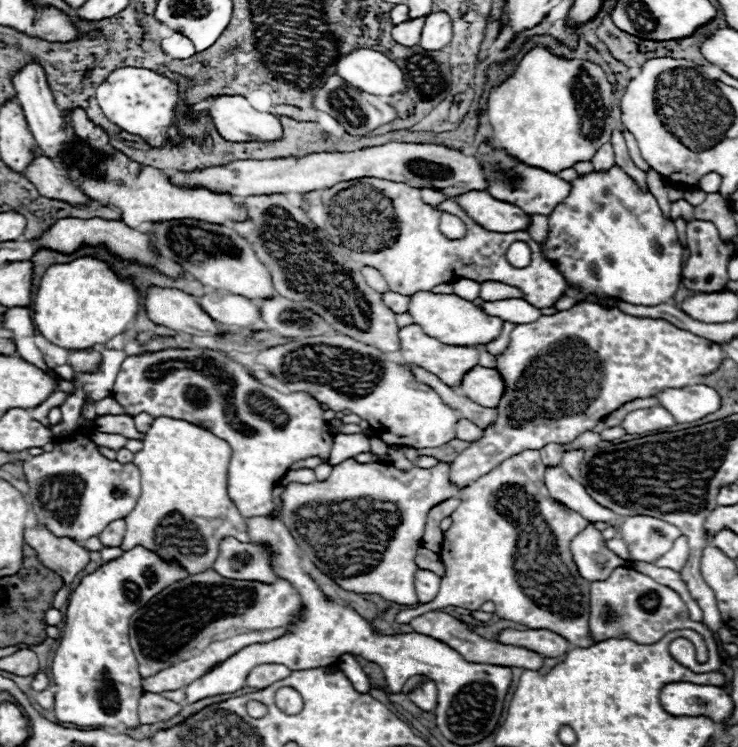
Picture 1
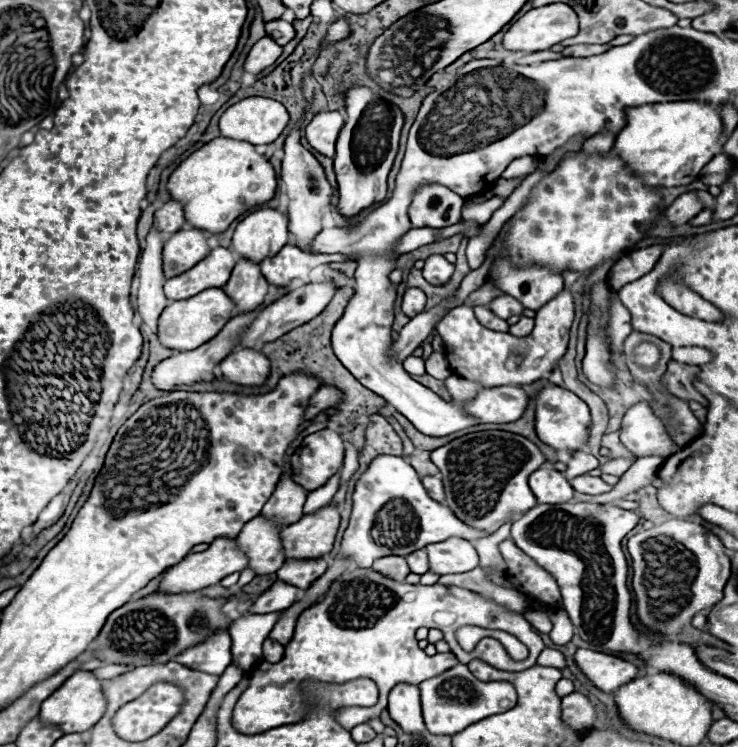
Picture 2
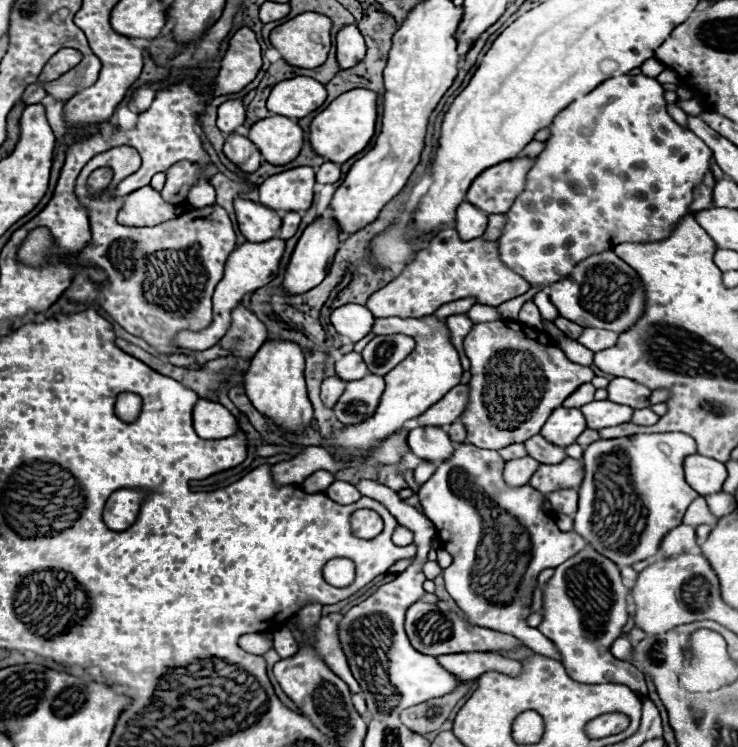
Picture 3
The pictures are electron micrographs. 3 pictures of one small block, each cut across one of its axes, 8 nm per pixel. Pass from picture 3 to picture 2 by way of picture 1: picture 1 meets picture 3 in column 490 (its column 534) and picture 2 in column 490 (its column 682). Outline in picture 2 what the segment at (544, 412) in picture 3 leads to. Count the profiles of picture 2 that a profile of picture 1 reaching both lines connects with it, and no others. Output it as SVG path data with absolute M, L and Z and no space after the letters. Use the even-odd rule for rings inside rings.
M564 288L556 298L552 298L552 302L548 302L536 312L536 326L524 338L484 328L474 318L472 308L468 306L458 306L450 310L438 322L436 332L440 334L446 346L444 352L454 374L480 382L484 388L492 388L510 384L530 384L552 372L556 362L566 352L568 330L572 320L574 320L574 296L568 288Z

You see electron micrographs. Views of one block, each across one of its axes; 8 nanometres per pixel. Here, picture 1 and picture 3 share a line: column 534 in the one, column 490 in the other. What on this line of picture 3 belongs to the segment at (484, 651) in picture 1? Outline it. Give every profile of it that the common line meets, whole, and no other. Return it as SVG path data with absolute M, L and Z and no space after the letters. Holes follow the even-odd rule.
M496 652L446 654L446 656L438 656L436 660L444 670L454 674L458 678L458 682L474 680L474 678L478 678L484 672L490 672L490 670L496 670L496 672L502 672L502 674L508 674L508 676L518 676L520 670L522 670L522 664L518 660L504 658Z

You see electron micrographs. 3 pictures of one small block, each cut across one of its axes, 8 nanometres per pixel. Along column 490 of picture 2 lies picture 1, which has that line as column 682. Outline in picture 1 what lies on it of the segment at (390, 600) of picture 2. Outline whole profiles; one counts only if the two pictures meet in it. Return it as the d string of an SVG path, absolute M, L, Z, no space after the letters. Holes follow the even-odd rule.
M616 568L606 580L598 580L590 584L590 634L596 642L606 638L628 639L638 644L654 644L656 630L690 629L704 638L708 649L708 660L694 664L696 673L720 671L722 660L718 656L718 648L712 632L702 622L692 622L688 618L686 604L682 598L668 586L654 582L652 578L632 570L632 568Z

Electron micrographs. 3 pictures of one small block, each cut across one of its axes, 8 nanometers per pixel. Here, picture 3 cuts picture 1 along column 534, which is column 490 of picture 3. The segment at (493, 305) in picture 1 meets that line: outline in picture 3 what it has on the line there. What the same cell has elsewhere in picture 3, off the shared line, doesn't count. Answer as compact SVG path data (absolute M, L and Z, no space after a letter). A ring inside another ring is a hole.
M474 304L468 314L466 314L474 324L480 324L480 322L492 322L492 320L500 320L502 316L496 312L496 308L492 306L482 306L482 304Z

